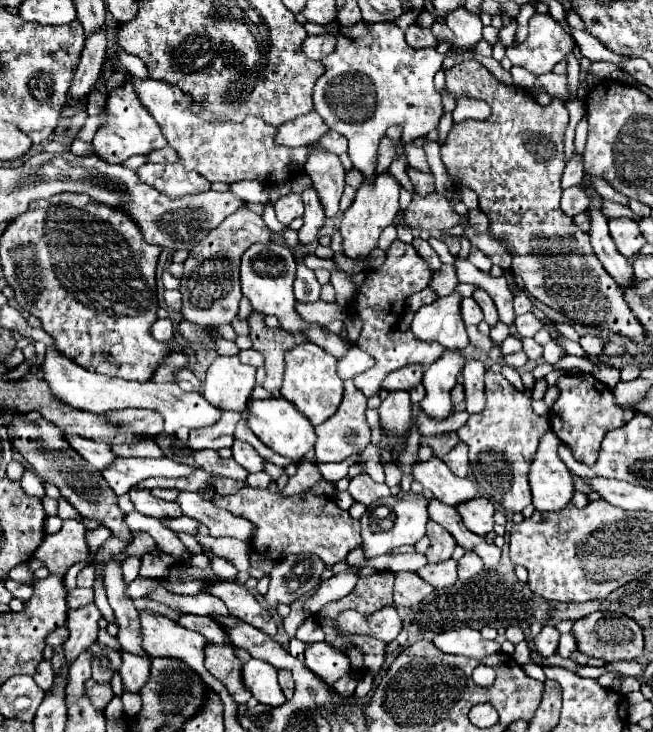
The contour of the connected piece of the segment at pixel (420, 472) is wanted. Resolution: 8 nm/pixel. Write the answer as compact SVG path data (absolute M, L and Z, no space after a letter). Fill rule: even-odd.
M431 456L427 462L415 460L411 466L411 476L415 482L425 486L435 494L437 500L455 506L469 498L479 496L475 484L467 478L457 478L441 458Z

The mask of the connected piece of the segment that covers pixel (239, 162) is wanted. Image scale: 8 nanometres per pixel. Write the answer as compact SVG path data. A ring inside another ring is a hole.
M127 76L133 82L141 104L151 112L157 124L163 130L169 146L177 152L179 162L185 170L195 170L205 176L209 182L241 182L241 180L257 180L261 184L283 184L289 180L291 170L295 166L305 166L309 156L315 152L315 146L281 146L275 142L275 126L269 126L261 118L247 116L243 122L205 122L199 114L191 110L191 100L167 82L157 82L153 78L139 80L135 76Z

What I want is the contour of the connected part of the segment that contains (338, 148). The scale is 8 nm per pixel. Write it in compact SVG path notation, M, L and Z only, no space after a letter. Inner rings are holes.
M329 130L325 136L321 136L319 146L321 146L321 150L331 152L331 154L337 154L337 156L343 154L343 152L347 152L347 142L345 142L345 138L341 138L341 134L337 134L337 132L333 132L333 130Z

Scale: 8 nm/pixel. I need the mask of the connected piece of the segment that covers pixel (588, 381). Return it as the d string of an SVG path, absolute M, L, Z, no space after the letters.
M579 374L579 376L561 376L557 380L557 386L561 388L561 394L553 408L549 410L549 422L551 430L559 436L561 442L565 442L573 456L587 464L593 466L597 462L601 442L609 430L615 430L619 426L625 426L633 418L633 410L619 408L613 402L613 396L607 386L603 386L599 380L595 380L591 374Z

